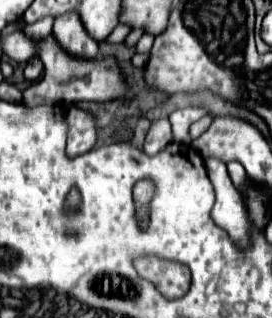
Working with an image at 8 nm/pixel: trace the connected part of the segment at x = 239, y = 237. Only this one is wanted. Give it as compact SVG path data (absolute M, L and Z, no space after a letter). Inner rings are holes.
M227 177L221 179L221 187L217 183L215 193L217 201L215 209L211 211L213 221L229 233L231 241L235 241L239 249L247 249L251 225L247 225L247 209L243 205L241 193L233 187L233 183Z

